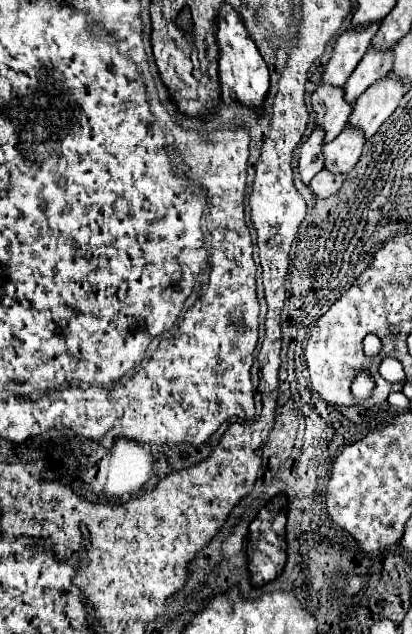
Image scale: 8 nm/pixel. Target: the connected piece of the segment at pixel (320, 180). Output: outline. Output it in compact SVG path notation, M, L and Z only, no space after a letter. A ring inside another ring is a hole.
M321 170L313 180L311 180L311 190L315 190L317 196L331 196L335 194L341 184L343 184L345 176L343 174L333 174L331 170Z

